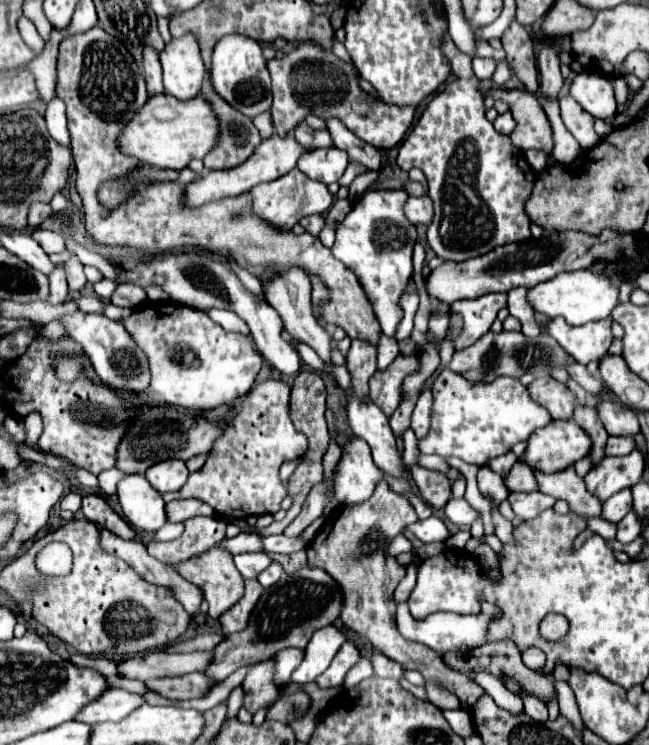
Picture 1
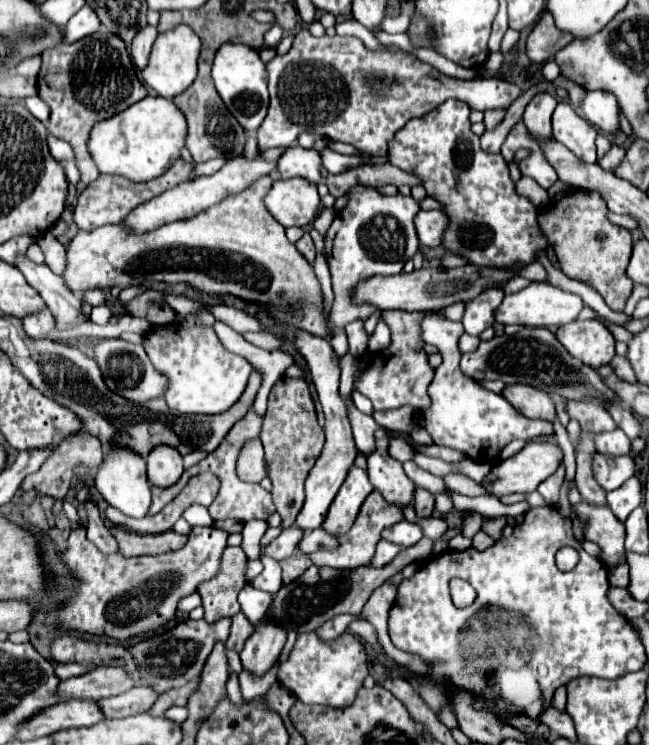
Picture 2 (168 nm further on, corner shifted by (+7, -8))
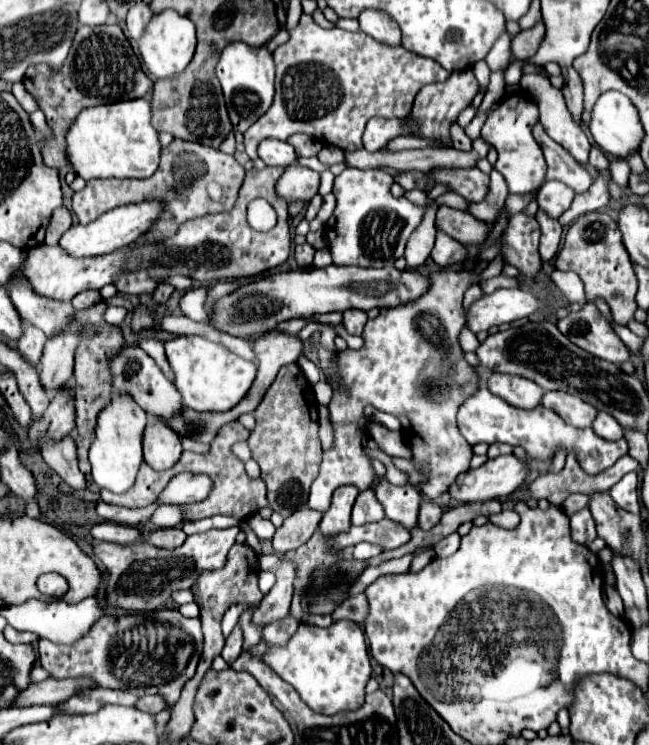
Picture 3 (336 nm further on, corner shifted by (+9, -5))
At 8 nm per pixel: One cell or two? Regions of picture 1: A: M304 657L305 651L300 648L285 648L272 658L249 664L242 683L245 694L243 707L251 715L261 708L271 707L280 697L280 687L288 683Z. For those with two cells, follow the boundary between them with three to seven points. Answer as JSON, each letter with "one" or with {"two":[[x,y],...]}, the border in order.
{"A":{"two":[[274,657],[273,683],[279,687]]}}

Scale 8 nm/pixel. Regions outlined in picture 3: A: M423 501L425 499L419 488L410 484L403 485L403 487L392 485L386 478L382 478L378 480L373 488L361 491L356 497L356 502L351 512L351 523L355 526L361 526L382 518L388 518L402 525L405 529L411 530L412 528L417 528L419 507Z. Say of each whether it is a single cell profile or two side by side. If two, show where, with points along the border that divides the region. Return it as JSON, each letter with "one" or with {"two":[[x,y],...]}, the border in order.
{"A":{"two":[[373,487],[375,497],[381,505],[385,517]]}}

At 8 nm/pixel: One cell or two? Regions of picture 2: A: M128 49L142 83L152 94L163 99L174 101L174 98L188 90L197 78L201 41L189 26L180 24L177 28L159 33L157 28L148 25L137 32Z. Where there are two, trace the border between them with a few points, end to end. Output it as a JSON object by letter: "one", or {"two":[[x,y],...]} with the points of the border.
{"A":{"two":[[159,33],[153,41],[148,62],[140,74]]}}

